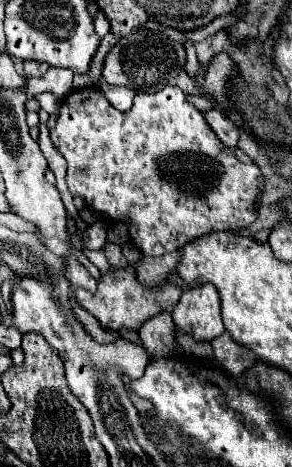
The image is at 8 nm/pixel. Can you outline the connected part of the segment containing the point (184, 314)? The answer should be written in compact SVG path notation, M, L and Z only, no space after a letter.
M210 283L184 291L172 311L172 319L178 331L204 343L226 331L220 319L220 297Z

